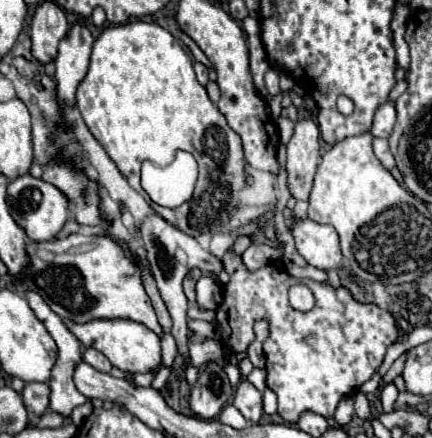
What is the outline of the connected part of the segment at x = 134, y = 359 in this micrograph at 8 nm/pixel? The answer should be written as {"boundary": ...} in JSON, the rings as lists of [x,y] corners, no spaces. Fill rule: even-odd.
{"boundary":[[[67,319],[65,325],[83,343],[83,347],[91,347],[103,353],[111,361],[111,365],[119,367],[121,371],[147,373],[157,371],[157,367],[161,365],[161,341],[143,323],[131,319],[91,319],[87,323],[75,323]]]}

